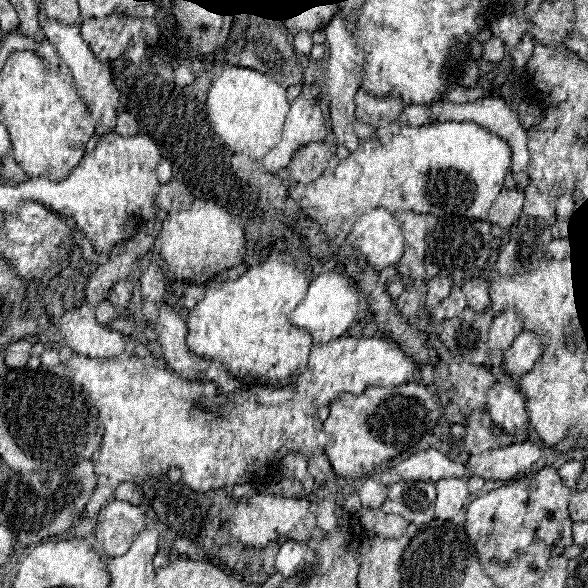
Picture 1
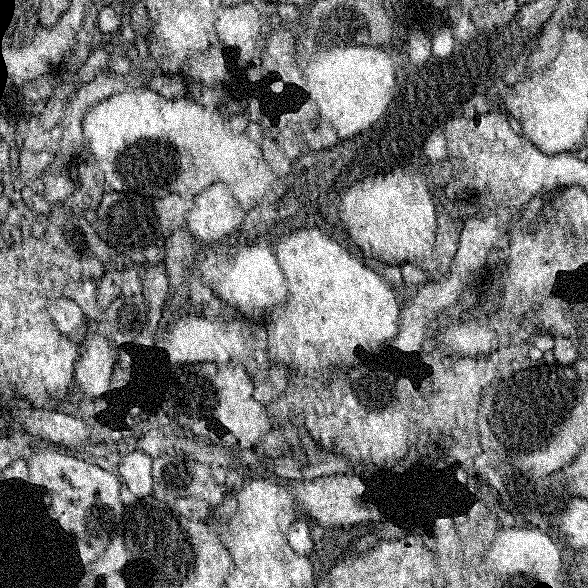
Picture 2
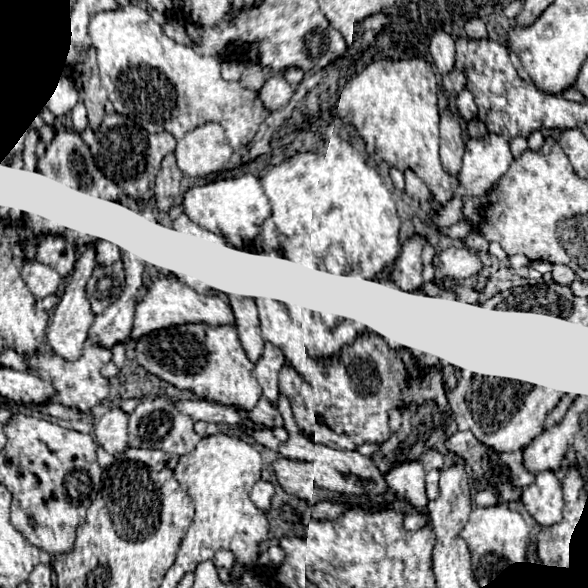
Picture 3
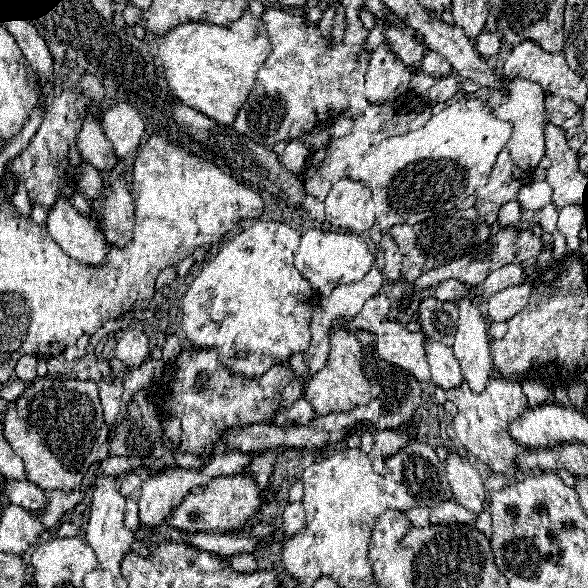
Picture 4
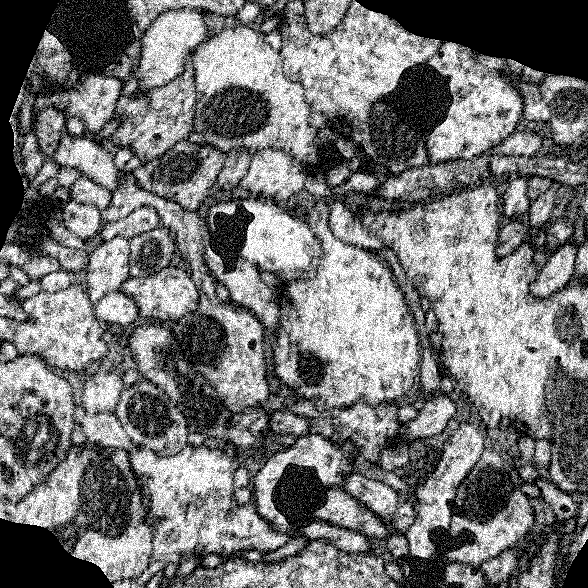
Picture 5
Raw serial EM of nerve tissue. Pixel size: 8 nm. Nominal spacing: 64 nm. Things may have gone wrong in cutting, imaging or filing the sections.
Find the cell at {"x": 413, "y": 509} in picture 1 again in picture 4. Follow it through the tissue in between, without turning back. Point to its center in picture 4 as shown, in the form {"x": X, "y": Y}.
{"x": 415, "y": 478}

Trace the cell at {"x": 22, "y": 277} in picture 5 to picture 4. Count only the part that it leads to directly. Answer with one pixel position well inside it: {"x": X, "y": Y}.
{"x": 533, "y": 391}

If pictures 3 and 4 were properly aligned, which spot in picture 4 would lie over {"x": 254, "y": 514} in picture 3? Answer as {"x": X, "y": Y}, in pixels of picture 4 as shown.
{"x": 300, "y": 545}

